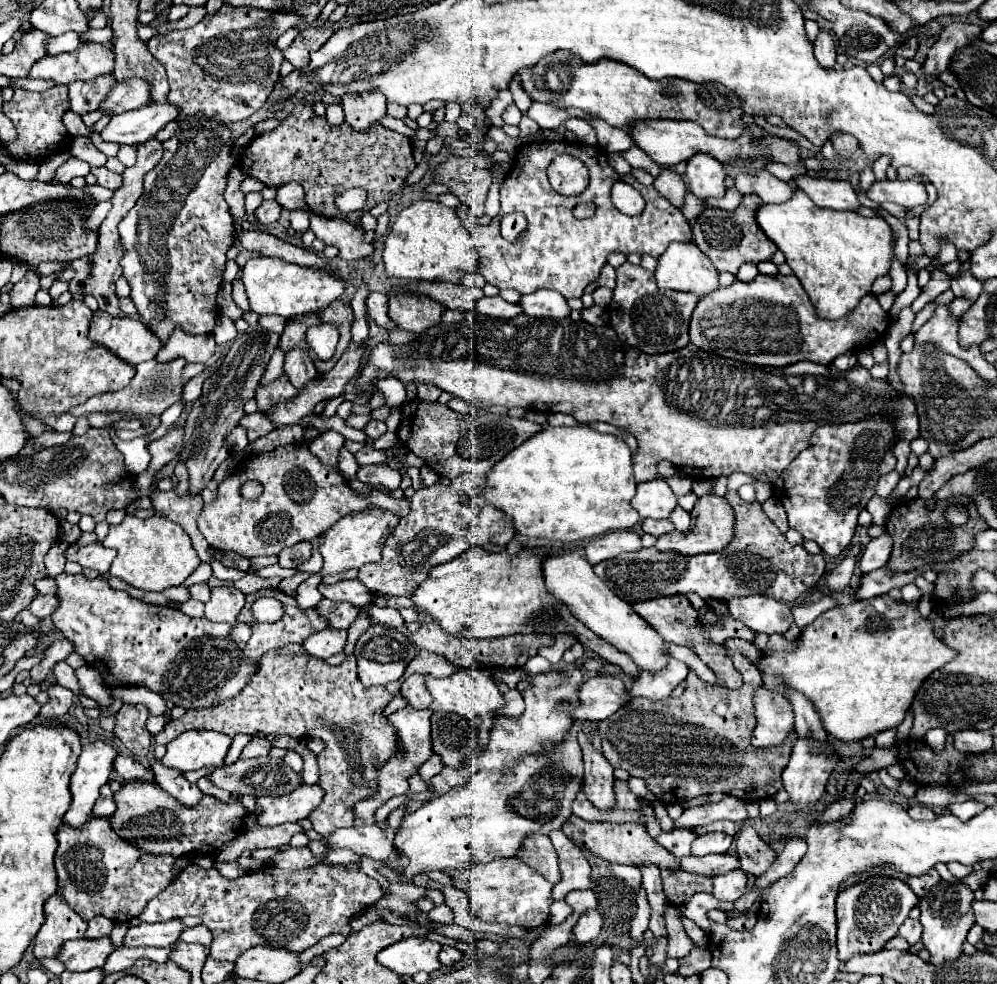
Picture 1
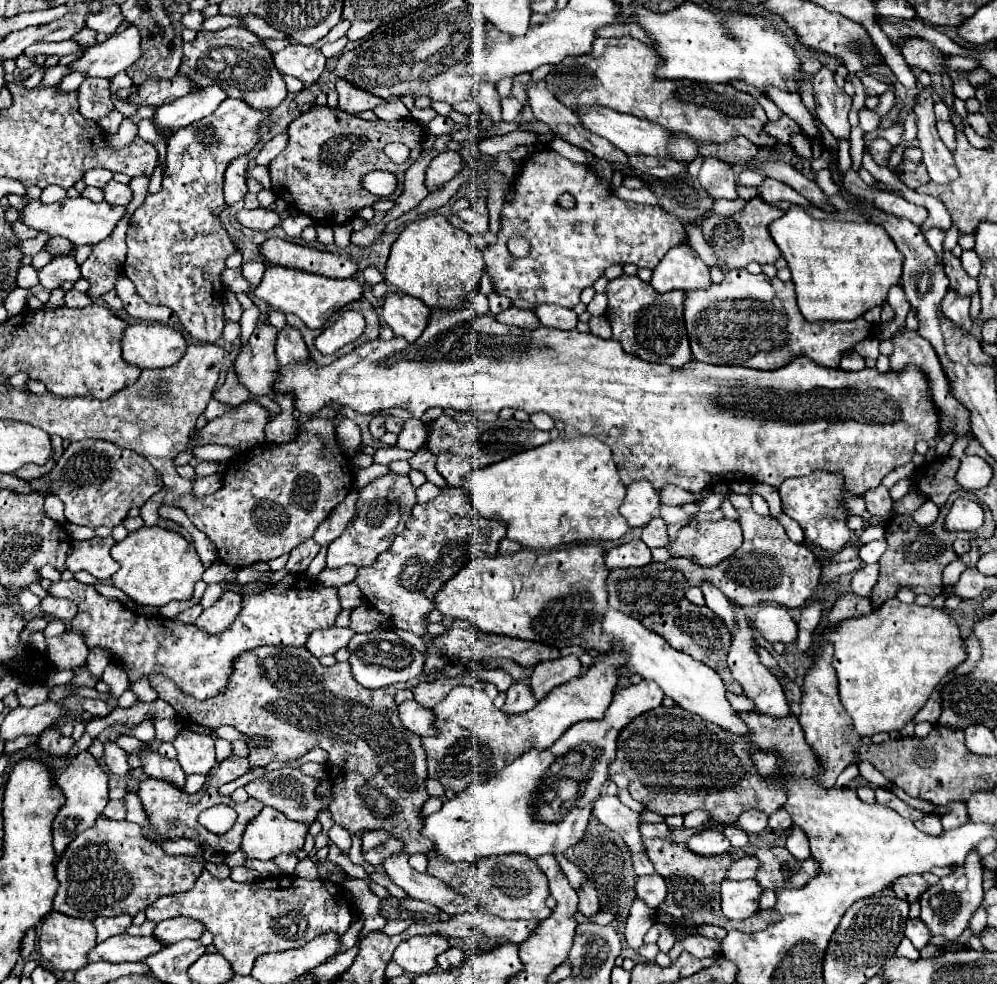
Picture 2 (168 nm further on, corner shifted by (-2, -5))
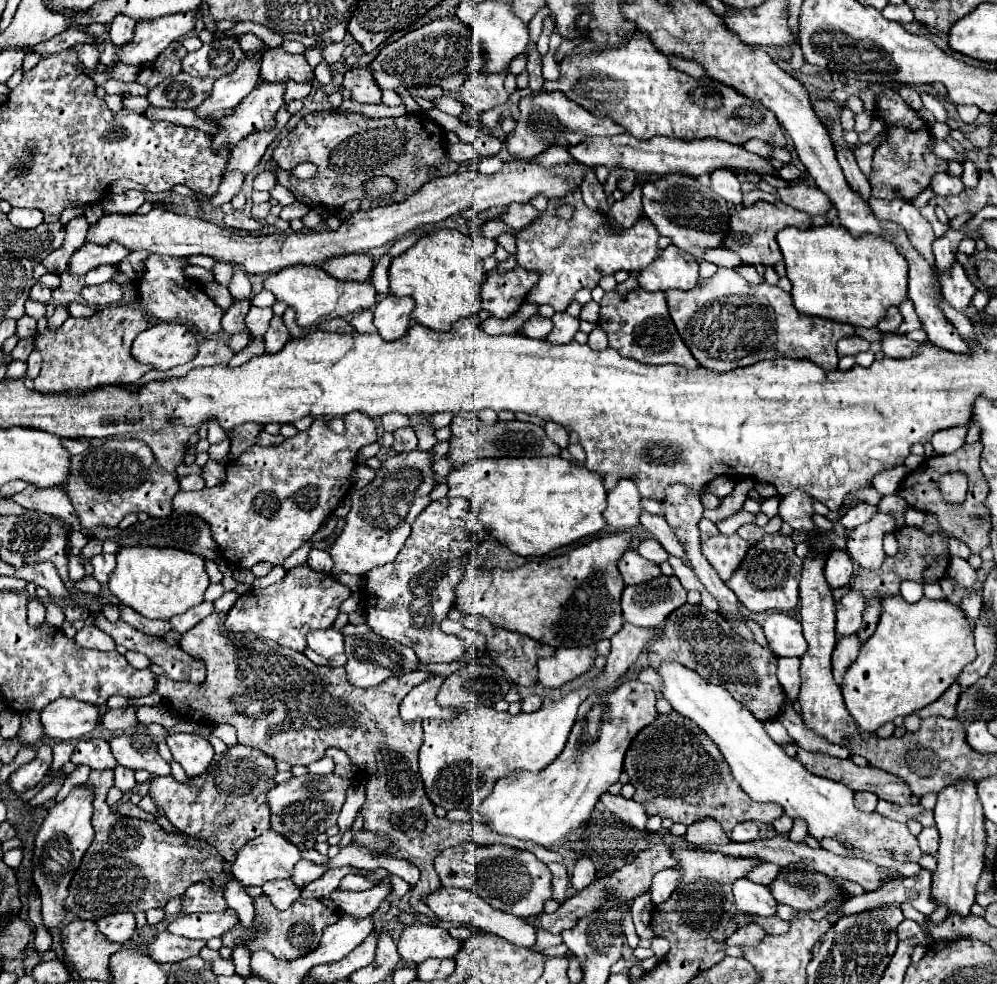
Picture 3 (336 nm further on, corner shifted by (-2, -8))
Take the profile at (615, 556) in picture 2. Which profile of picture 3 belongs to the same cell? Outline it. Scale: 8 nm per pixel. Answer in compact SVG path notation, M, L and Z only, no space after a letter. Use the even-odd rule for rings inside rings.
M626 552L624 558L620 560L618 568L628 586L634 586L640 582L650 582L660 576L660 566L656 566L654 562L648 562L638 552Z

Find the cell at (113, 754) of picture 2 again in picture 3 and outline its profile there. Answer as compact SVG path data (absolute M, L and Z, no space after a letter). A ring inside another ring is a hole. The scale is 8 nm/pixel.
M100 738L78 742L70 756L70 762L76 766L90 766L92 770L108 770L108 766L116 766L108 742Z

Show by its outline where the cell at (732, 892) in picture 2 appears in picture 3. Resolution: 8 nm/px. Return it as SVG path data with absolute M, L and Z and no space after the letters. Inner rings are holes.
M748 878L734 882L734 898L736 906L742 912L758 914L758 916L774 916L778 902L770 894L768 886L750 882Z

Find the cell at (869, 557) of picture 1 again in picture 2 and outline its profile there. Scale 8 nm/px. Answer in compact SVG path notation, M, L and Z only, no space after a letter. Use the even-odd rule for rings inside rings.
M878 563L864 565L864 569L856 571L852 577L852 591L858 595L870 595L872 587L876 585L878 579Z

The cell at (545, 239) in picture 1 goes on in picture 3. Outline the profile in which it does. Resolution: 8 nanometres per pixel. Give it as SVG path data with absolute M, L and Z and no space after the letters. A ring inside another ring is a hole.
M570 194L568 198L552 200L548 202L546 212L534 224L526 226L516 238L518 264L540 274L540 280L530 290L526 302L550 304L556 312L564 312L574 300L574 292L578 292L580 288L592 290L606 274L614 274L618 270L638 272L650 262L654 262L654 258L660 254L658 238L660 234L648 222L648 218L640 218L632 228L614 234L608 224L608 218L590 210L582 202L582 194ZM564 204L574 208L570 220L562 220L556 216L558 208Z

